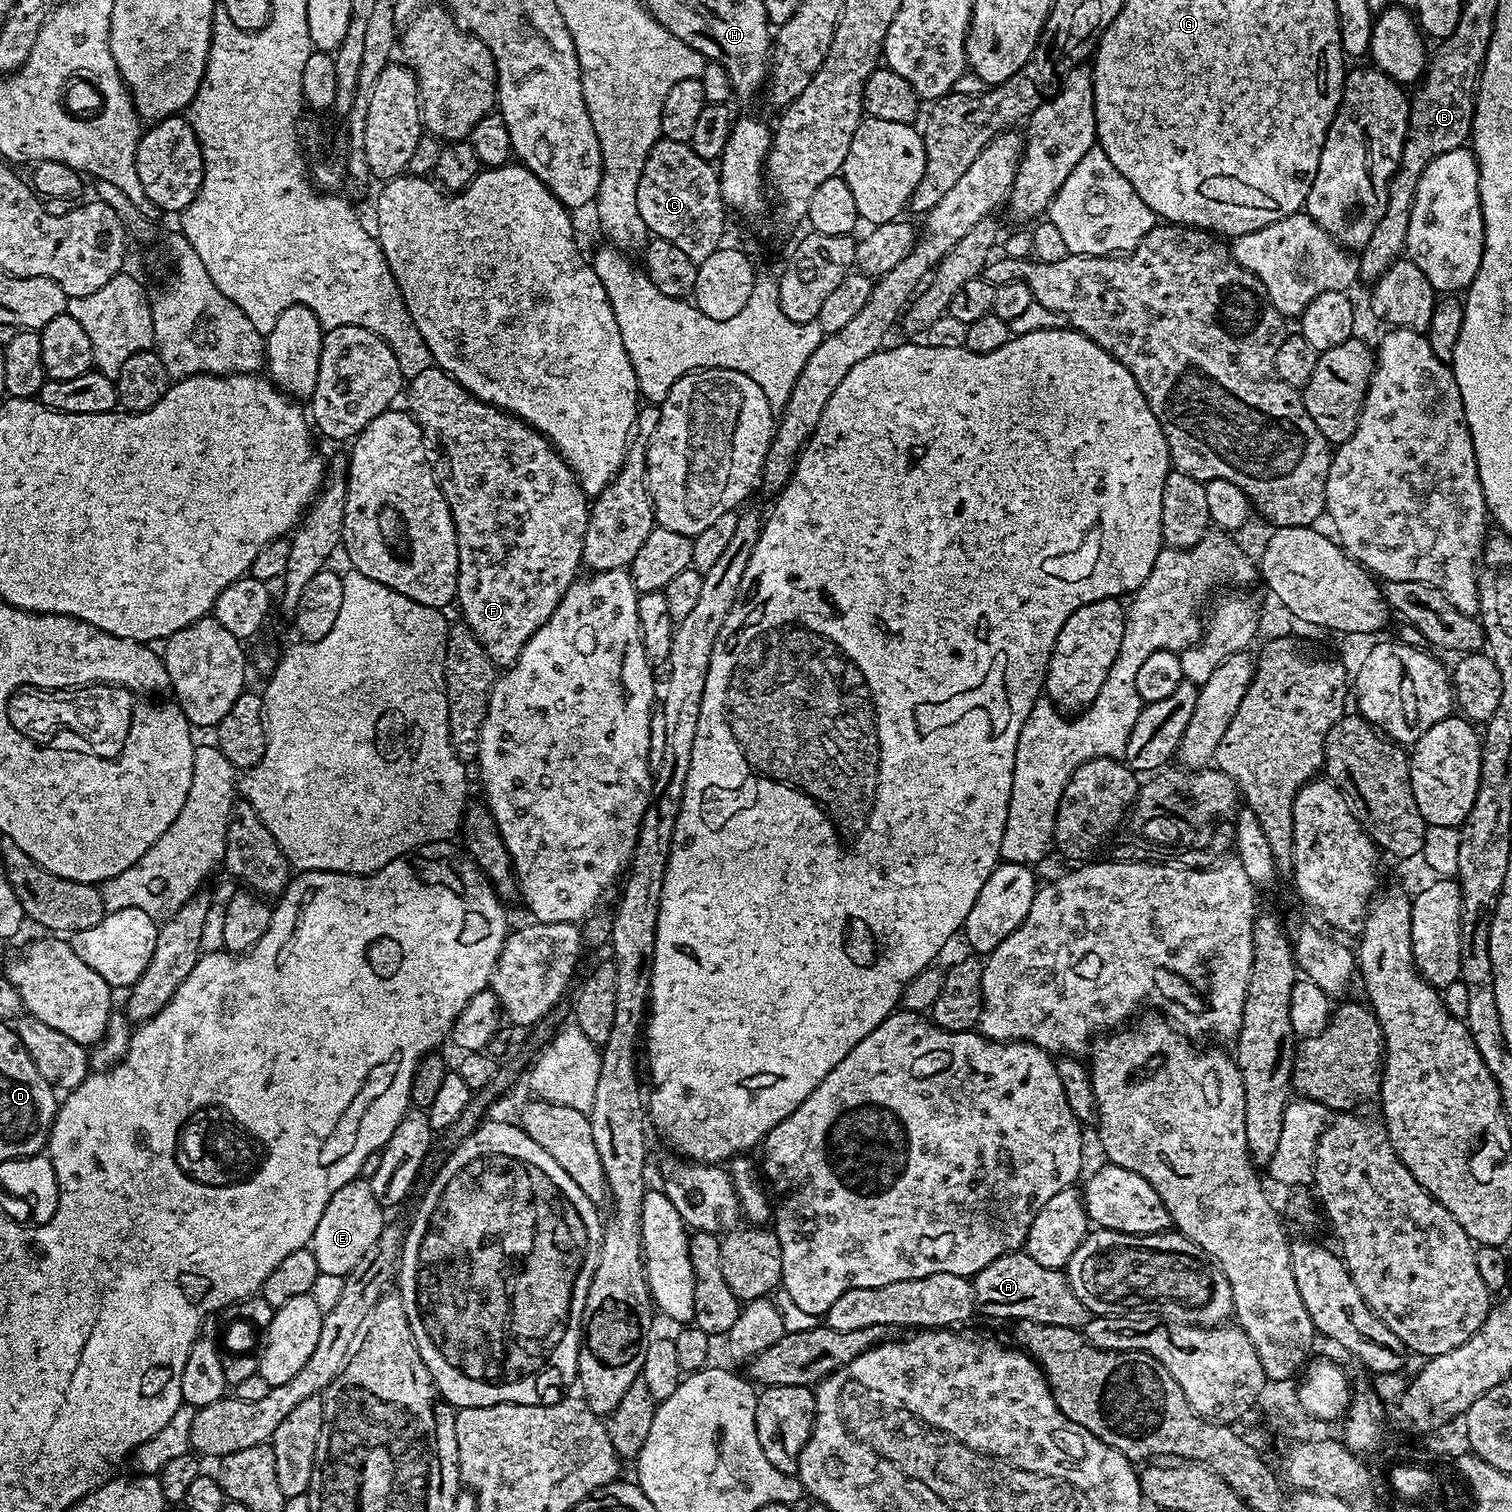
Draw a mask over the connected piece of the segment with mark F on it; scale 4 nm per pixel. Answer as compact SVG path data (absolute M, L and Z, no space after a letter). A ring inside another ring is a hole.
M433 366L422 370L422 374L411 377L406 388L406 396L407 392L407 411L429 437L436 436L445 458L448 459L448 481L445 479L442 487L448 508L452 511L452 521L456 527L456 541L458 542L458 558L460 559L455 603L460 604L460 612L464 615L461 616L463 623L467 624L474 634L474 638L478 638L478 642L482 642L482 646L493 664L497 666L510 665L522 654L522 646L526 646L529 638L548 621L550 614L554 614L558 602L562 602L566 590L572 585L573 580L577 579L579 572L576 571L581 571L582 546L590 511L589 499L581 490L580 483L576 481L576 476L568 468L567 462L560 457L552 443L542 433L534 431L531 426L524 423L523 420L519 420L517 416L509 416L501 408L495 408L492 404L477 400L457 380L447 376L440 368Z

